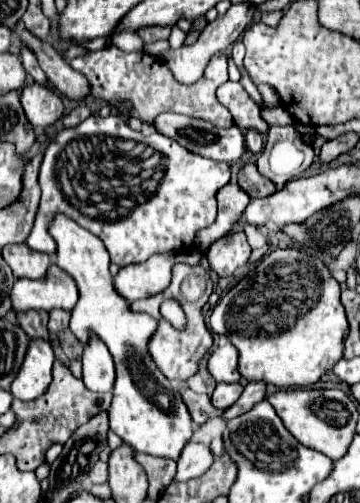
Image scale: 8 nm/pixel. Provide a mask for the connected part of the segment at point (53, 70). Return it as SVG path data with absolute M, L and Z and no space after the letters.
M28 30L18 32L18 40L36 54L40 68L46 72L46 76L54 88L64 92L68 98L76 98L76 100L90 94L88 80L80 72L74 72L70 68L70 64L66 64L66 60L52 48L52 44L42 42Z

